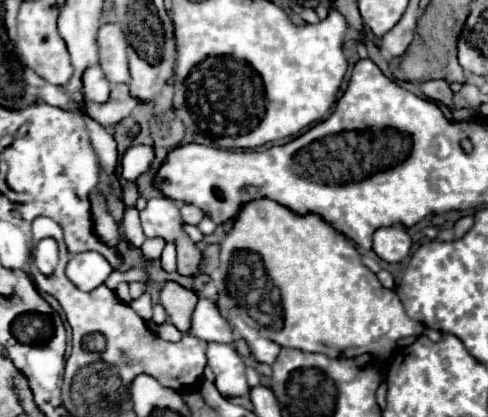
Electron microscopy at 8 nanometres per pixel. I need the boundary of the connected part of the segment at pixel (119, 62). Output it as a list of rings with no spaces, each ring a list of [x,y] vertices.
[[[103,25],[97,33],[99,65],[111,83],[127,83],[127,39],[119,25]]]

